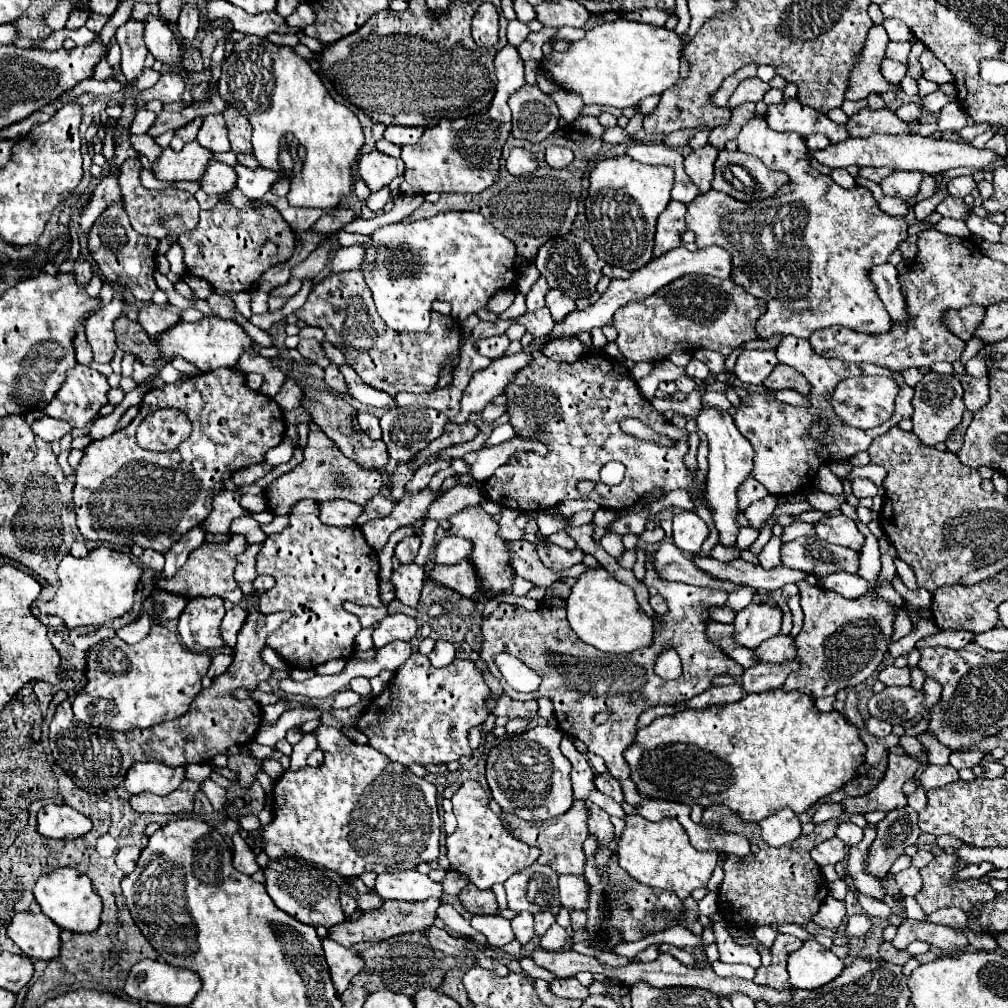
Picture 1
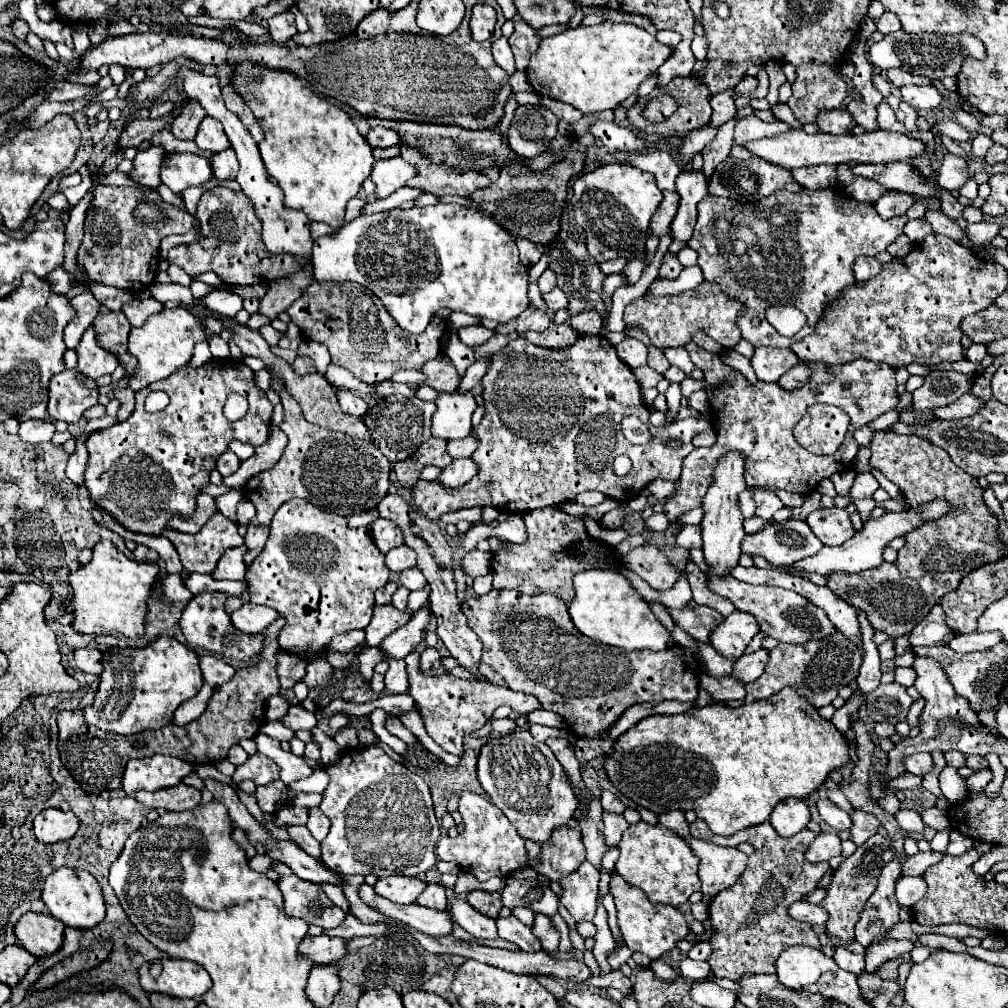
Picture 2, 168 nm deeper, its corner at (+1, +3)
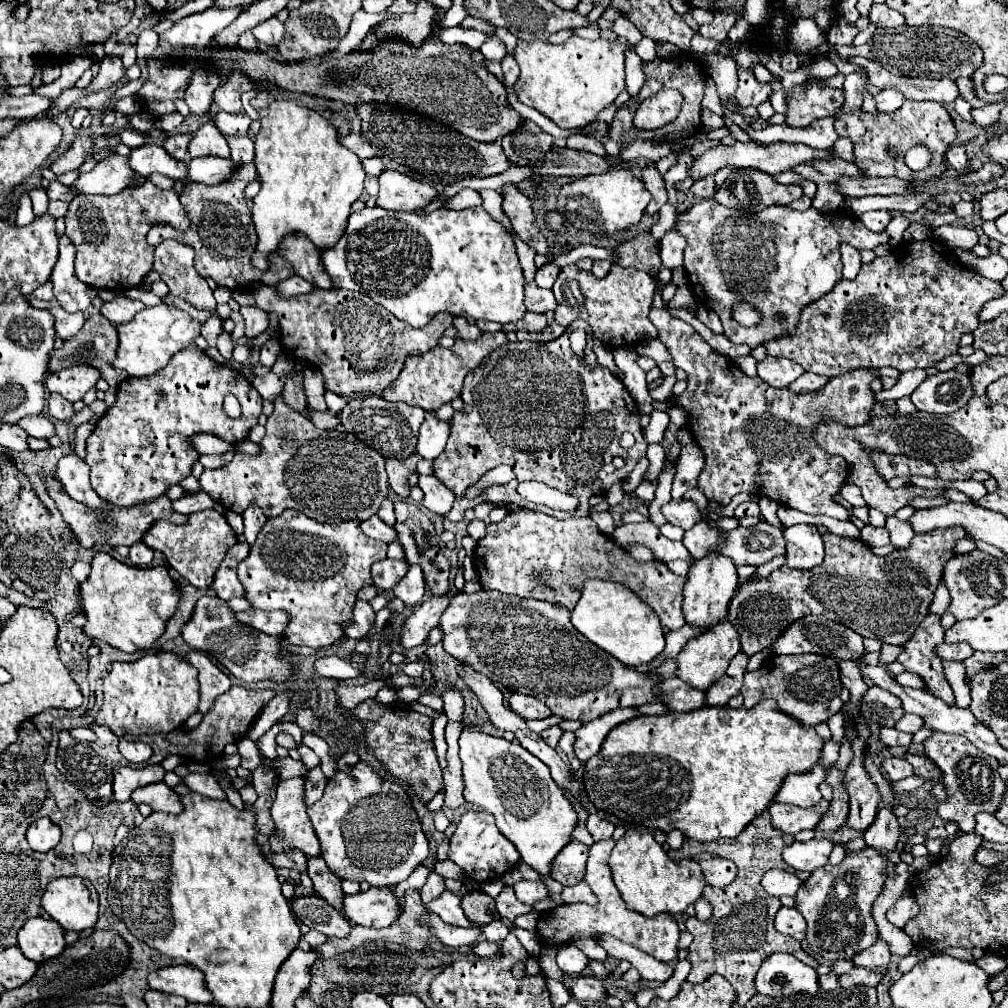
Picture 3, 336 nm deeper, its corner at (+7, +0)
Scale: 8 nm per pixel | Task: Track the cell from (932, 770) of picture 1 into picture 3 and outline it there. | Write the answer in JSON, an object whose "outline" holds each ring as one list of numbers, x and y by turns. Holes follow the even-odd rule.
{"outline":[[889,757,881,763,881,767,885,769,887,777,891,781,901,781,905,777,911,777,913,775,913,767,905,761,905,759,899,759,899,757]]}

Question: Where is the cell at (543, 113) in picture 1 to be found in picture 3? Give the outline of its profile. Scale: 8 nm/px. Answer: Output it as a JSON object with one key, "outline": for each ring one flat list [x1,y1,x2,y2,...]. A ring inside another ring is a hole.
{"outline":[[525,121,515,133,509,133,509,135,505,135,501,139,501,147,503,147,503,151,507,155,507,161,511,165,531,165,533,167,533,165,541,165,543,163,545,153,553,147,553,137,543,133,535,123]]}

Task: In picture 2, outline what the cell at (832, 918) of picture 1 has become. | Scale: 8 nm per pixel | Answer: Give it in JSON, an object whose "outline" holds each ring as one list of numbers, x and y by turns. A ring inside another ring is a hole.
{"outline":[[793,902,789,912,795,920,803,920,807,924,825,924,827,922,827,910,821,904]]}

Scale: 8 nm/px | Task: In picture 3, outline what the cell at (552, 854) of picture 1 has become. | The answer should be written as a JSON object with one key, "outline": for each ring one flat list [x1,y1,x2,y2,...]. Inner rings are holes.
{"outline":[[575,839,569,841,565,849,553,859,551,877,561,885,577,885,585,875,585,861,587,861,589,847]]}

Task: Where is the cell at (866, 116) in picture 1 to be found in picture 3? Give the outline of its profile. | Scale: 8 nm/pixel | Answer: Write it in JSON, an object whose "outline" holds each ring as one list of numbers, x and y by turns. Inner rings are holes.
{"outline":[[809,79,807,89,795,85,791,93,785,93,787,113,785,123,789,127,807,127,815,119,831,117,839,109,839,89,825,87,817,79]]}

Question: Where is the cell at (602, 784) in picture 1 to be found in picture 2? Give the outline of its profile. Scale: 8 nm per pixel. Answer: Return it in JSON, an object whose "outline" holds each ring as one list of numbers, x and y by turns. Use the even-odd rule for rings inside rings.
{"outline":[[603,790,603,792,601,792,601,806,603,806,605,810,617,812,617,814,623,814,623,810,625,810,625,804,623,804,611,790]]}

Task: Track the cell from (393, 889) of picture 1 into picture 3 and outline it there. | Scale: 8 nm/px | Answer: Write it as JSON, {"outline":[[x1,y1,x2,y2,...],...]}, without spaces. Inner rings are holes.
{"outline":[[369,889,343,897,343,913,349,921,363,927,383,929,397,921,397,899,389,889]]}

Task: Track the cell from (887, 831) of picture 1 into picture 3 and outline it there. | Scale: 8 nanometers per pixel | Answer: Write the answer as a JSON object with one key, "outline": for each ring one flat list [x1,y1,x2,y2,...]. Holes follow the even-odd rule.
{"outline":[[867,847,849,853,841,865,825,865,811,873,795,895,795,907,807,921,807,937,803,949,811,955,821,955,825,961,853,959,863,949,877,941,877,925,871,917,871,905,883,889,887,879,883,857]]}

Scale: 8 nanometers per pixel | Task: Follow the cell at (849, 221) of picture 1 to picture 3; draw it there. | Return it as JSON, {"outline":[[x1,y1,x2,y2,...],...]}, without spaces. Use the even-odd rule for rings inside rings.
{"outline":[[703,199,695,203,691,209,677,215,675,225,687,241,683,251,683,261,685,261,683,267,687,271,687,279,689,279,689,285,693,287,693,293,701,299,701,305,705,305,707,309,713,309,719,315,719,319,723,321,725,337,729,341,745,343,753,349,783,333,795,333,801,309,821,299,835,287,835,283,841,279,841,267,843,267,839,259,841,243,849,243,855,249,875,249,877,245,889,241,889,235,885,231,873,233,861,227,861,221,857,217,851,219,847,213,821,215,813,207,807,211,791,211,789,207,777,205,777,207,763,209,761,213,755,213,755,215,743,215,737,209,727,209,719,205,715,199],[741,301,753,303,761,313,761,323,755,325,753,329,745,329,737,325,731,317,733,305]]}

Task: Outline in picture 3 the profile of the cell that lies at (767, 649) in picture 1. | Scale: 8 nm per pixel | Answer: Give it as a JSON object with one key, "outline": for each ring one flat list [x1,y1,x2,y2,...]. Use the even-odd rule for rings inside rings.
{"outline":[[737,653,731,659,731,663,729,663,725,675,721,677,721,681,717,681,717,685,711,685,707,689,707,693,705,693,705,705,711,705,711,707,715,707,715,705,727,705,727,701,739,693,747,661,749,659,743,653]]}

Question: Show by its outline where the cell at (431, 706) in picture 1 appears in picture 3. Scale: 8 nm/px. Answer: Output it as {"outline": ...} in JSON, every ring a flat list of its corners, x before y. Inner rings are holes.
{"outline":[[511,693,509,705,523,719,545,719,545,717,551,715,551,711,549,711,549,707,545,703,541,703,535,697,521,695,521,693]]}

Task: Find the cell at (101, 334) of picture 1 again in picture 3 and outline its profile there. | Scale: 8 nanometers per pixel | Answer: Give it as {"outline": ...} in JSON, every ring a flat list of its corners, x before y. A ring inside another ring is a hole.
{"outline":[[75,365,69,369,61,369,57,373,49,373,45,379,45,385,49,391,57,391,61,393,67,401,75,403,79,399,83,399,83,395,95,387,97,379,101,375,97,373,95,367,89,365]]}

